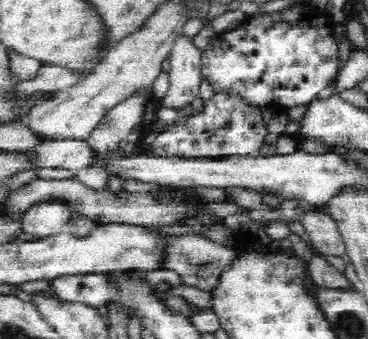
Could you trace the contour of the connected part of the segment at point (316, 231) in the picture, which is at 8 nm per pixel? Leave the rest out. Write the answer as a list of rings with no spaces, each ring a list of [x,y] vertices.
[[[309,212],[302,221],[304,230],[310,238],[313,251],[322,256],[345,255],[346,245],[338,230],[336,221],[323,212]]]

